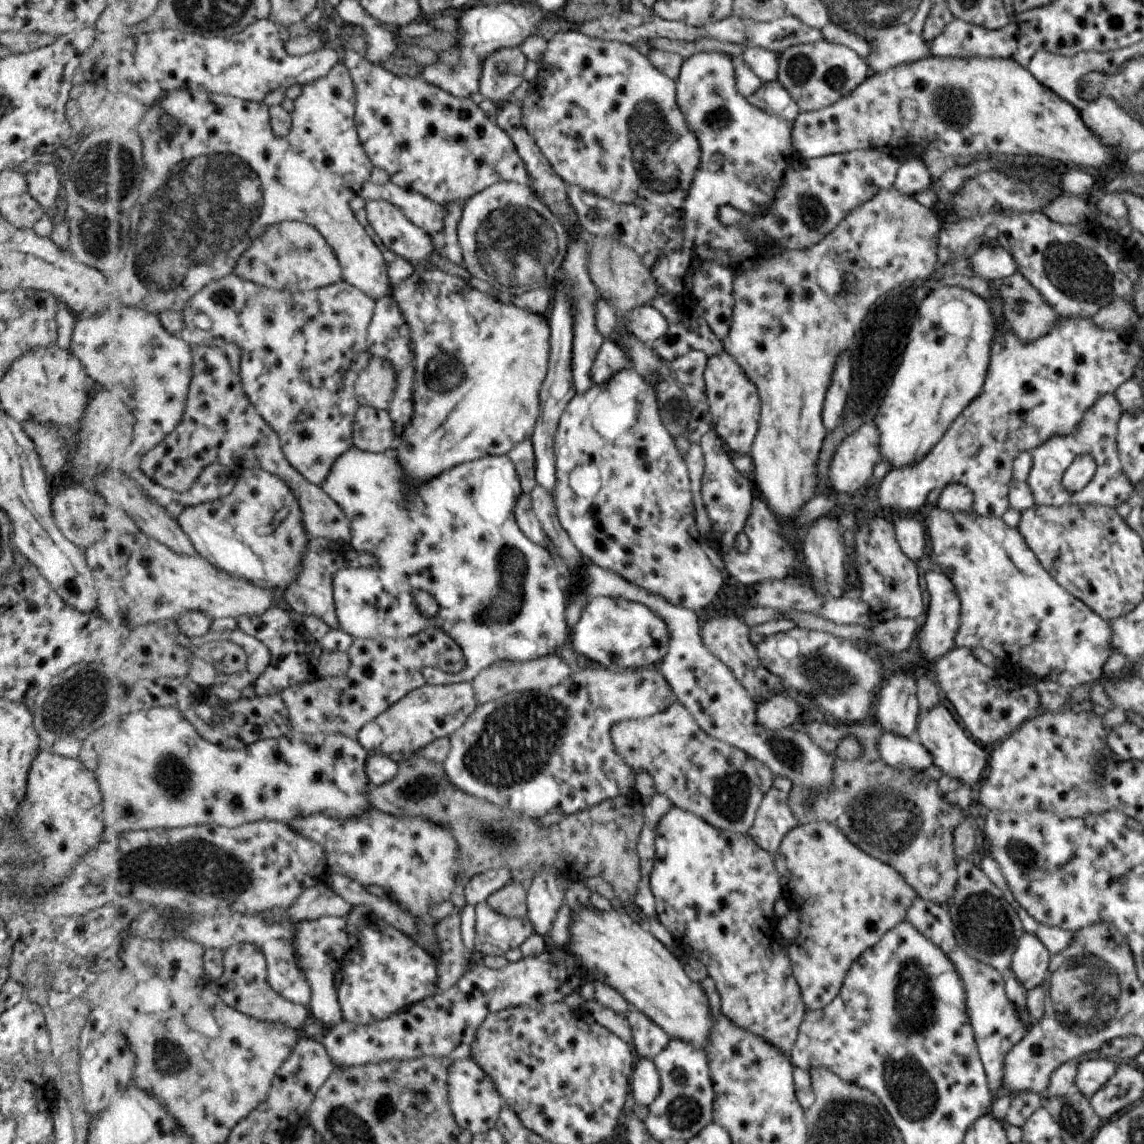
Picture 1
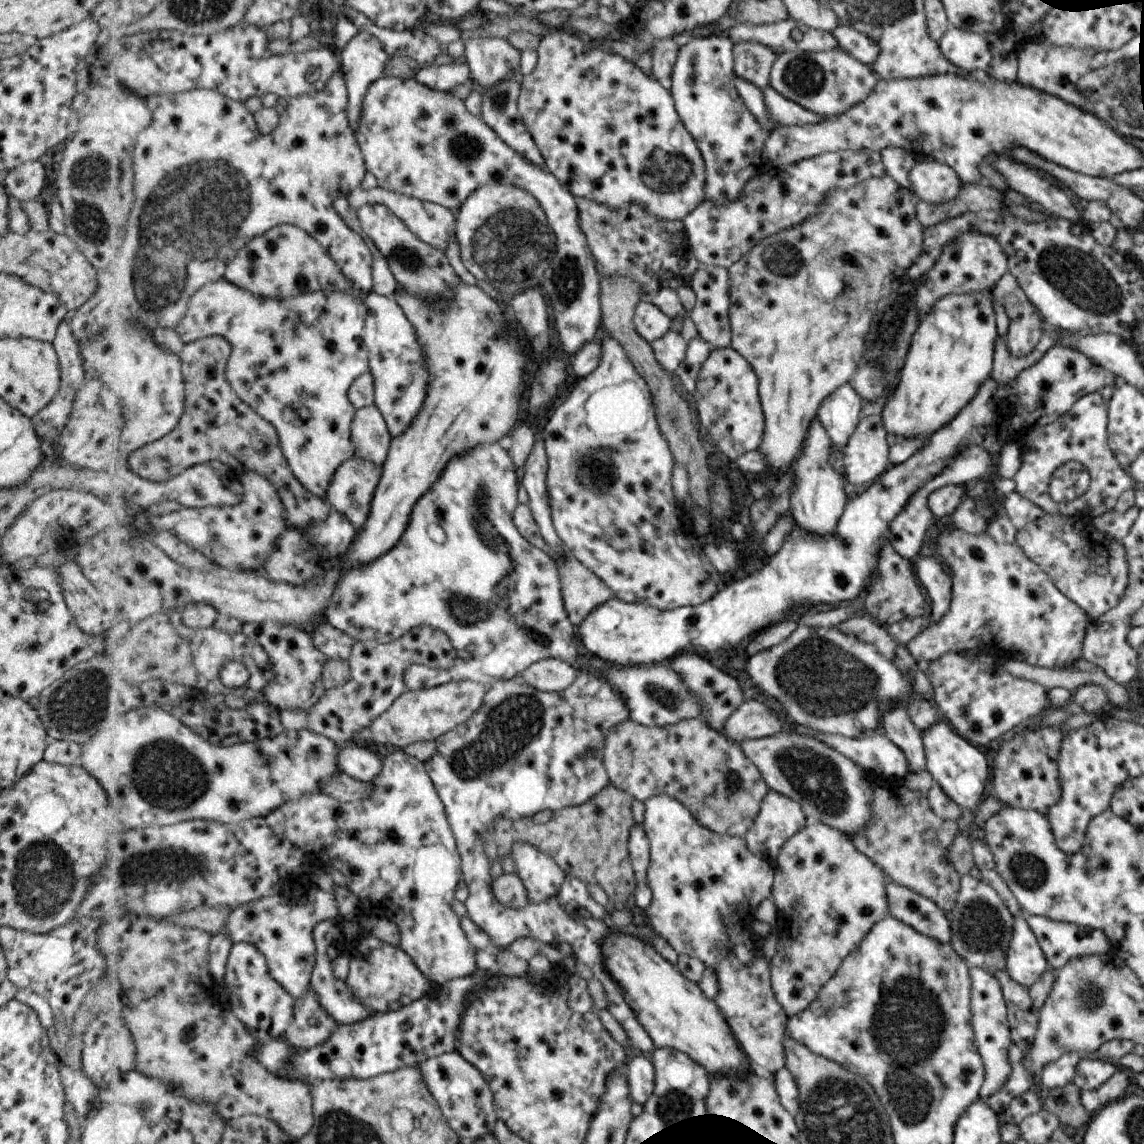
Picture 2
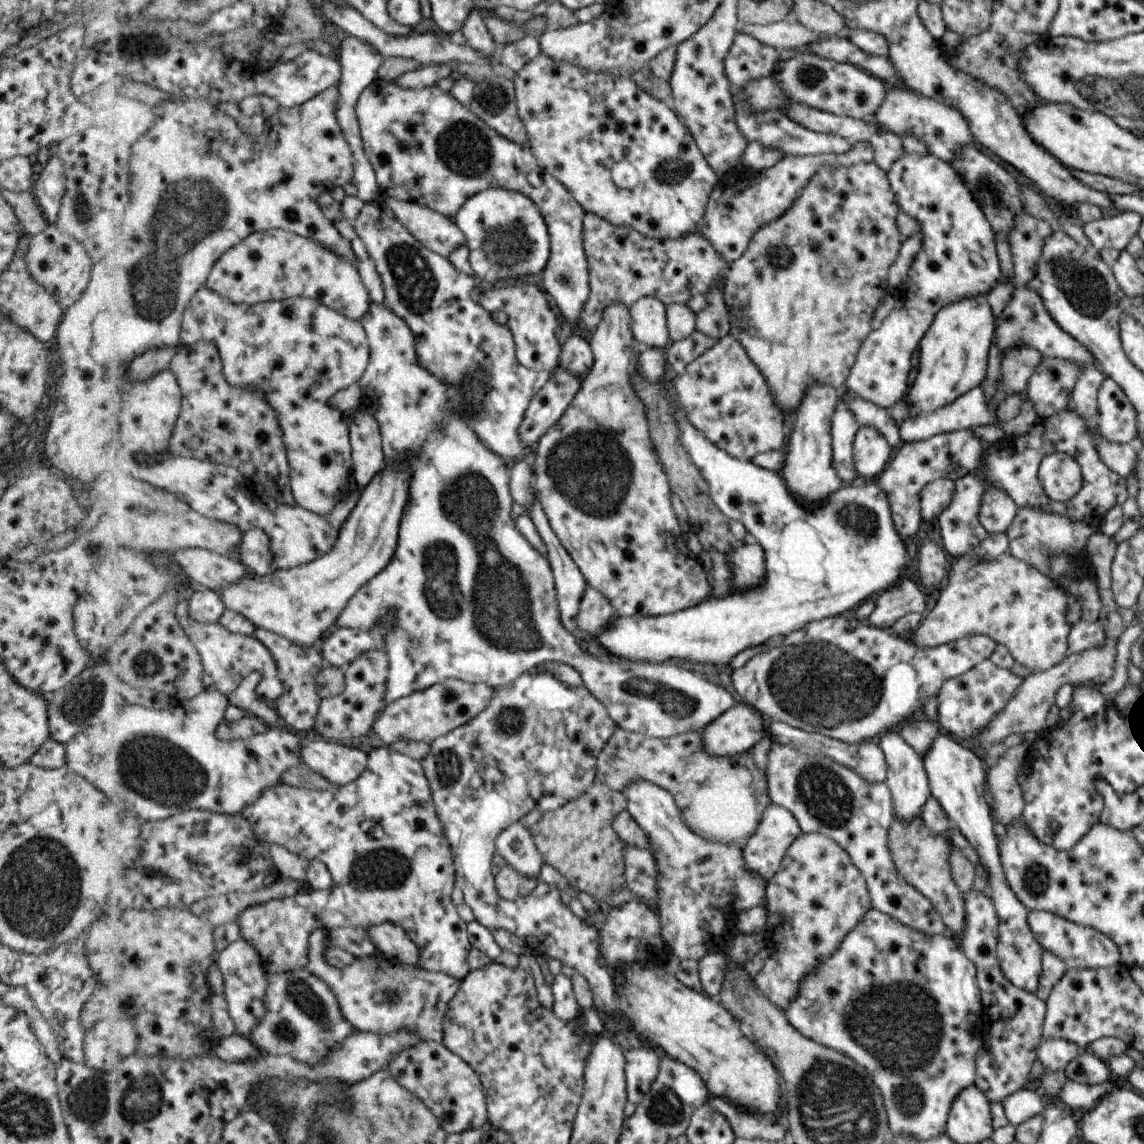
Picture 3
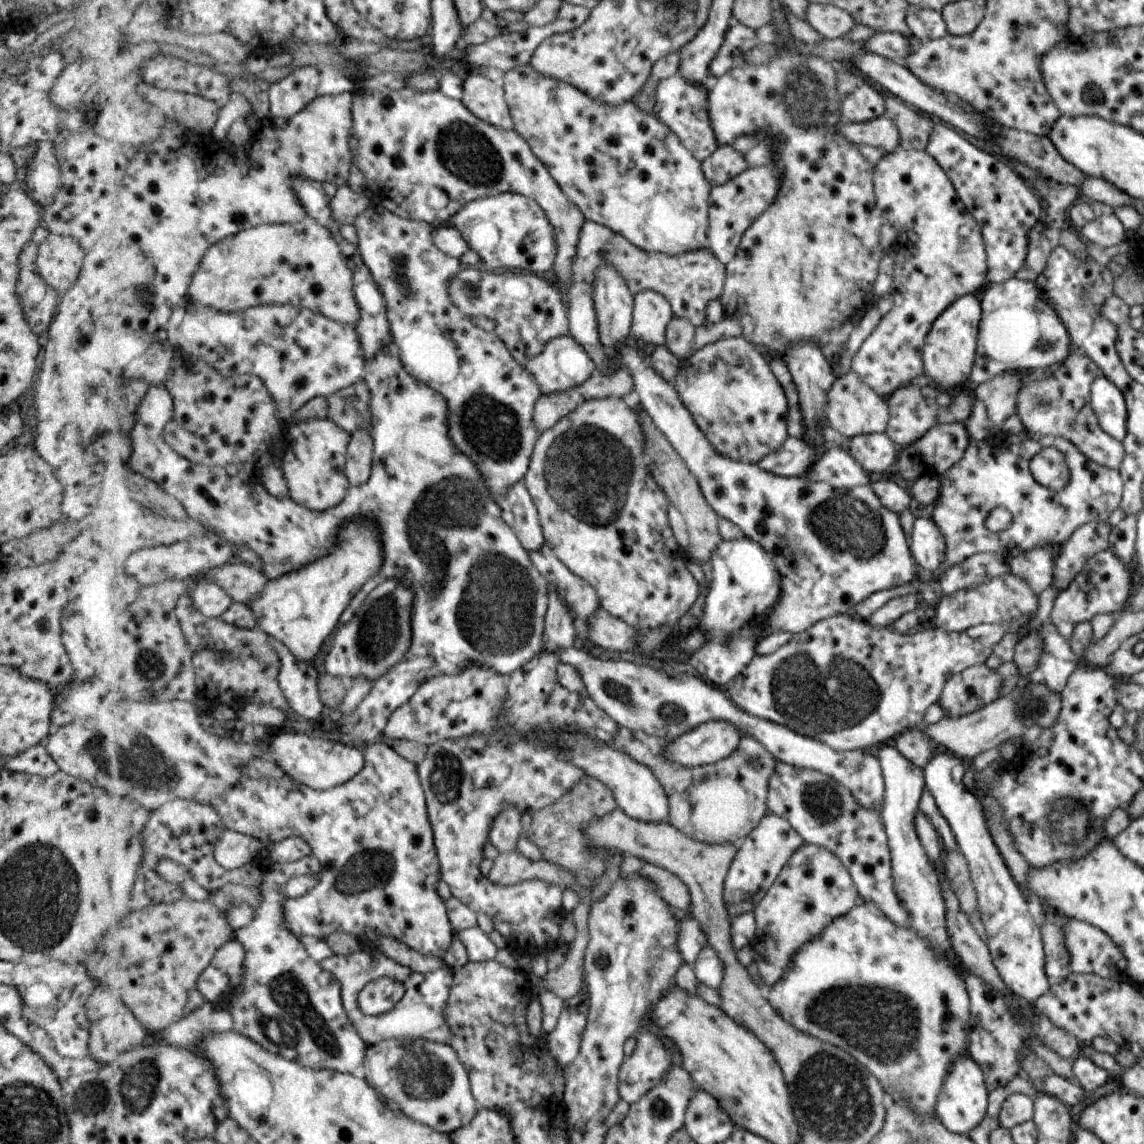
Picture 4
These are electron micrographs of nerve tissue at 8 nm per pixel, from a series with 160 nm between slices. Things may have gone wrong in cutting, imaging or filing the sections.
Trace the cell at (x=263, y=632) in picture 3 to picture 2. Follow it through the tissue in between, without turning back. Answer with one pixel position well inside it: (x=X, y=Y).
(x=298, y=664)

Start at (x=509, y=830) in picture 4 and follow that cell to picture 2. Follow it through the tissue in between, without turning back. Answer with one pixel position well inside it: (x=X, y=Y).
(x=544, y=878)

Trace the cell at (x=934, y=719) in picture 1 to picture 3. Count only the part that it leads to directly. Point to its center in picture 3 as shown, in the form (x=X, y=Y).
(x=957, y=778)

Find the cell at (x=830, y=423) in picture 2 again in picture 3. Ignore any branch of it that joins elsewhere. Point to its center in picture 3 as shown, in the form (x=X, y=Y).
(x=844, y=426)

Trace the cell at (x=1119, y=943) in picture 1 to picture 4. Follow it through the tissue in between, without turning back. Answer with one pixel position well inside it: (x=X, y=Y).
(x=1086, y=1006)

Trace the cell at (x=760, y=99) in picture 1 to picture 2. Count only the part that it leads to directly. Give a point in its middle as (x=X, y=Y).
(x=782, y=111)

